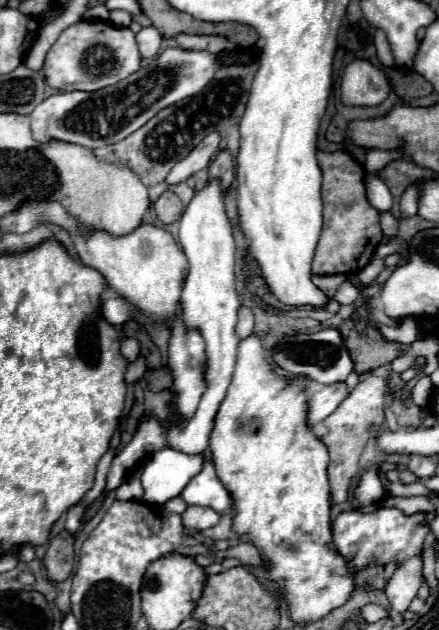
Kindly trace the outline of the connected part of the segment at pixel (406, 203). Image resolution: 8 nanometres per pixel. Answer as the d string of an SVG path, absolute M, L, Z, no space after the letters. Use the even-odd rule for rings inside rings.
M415 185L409 187L403 193L399 209L401 209L401 217L413 217L413 215L417 215L417 187Z

